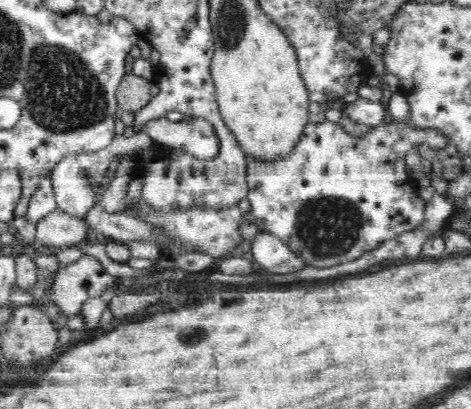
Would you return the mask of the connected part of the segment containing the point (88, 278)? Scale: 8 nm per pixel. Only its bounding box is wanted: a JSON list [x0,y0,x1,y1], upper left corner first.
[49,254,118,317]

